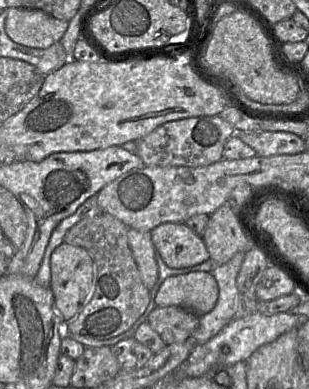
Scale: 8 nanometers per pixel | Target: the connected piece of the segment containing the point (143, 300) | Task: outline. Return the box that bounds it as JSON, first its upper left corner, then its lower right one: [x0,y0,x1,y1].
[64,213,150,341]

